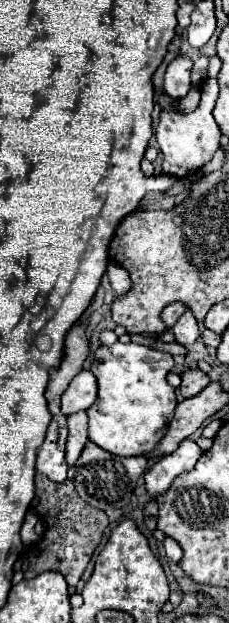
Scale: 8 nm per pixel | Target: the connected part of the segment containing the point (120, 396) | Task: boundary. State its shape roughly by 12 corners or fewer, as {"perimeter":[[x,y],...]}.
{"perimeter":[[115,343],[91,353],[89,439],[143,455],[167,431],[173,355]]}

